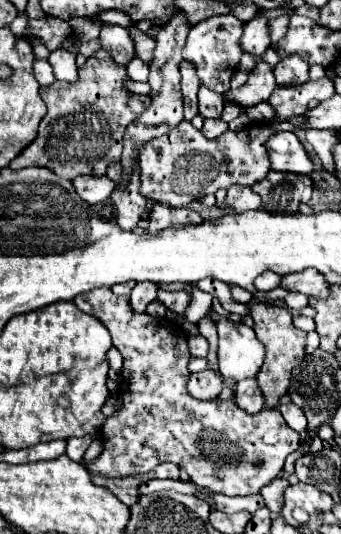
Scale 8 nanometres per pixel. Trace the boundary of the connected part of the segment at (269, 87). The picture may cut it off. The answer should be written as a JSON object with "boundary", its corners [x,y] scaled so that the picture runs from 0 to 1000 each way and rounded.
{"boundary":[[[762,107],[762,110],[751,110],[751,125],[727,140],[727,155],[692,170],[669,170],[669,178],[657,178],[657,182],[710,200],[739,200],[739,197],[780,189],[792,182],[792,174],[804,170],[804,163],[809,163],[804,125],[792,125]]]}

